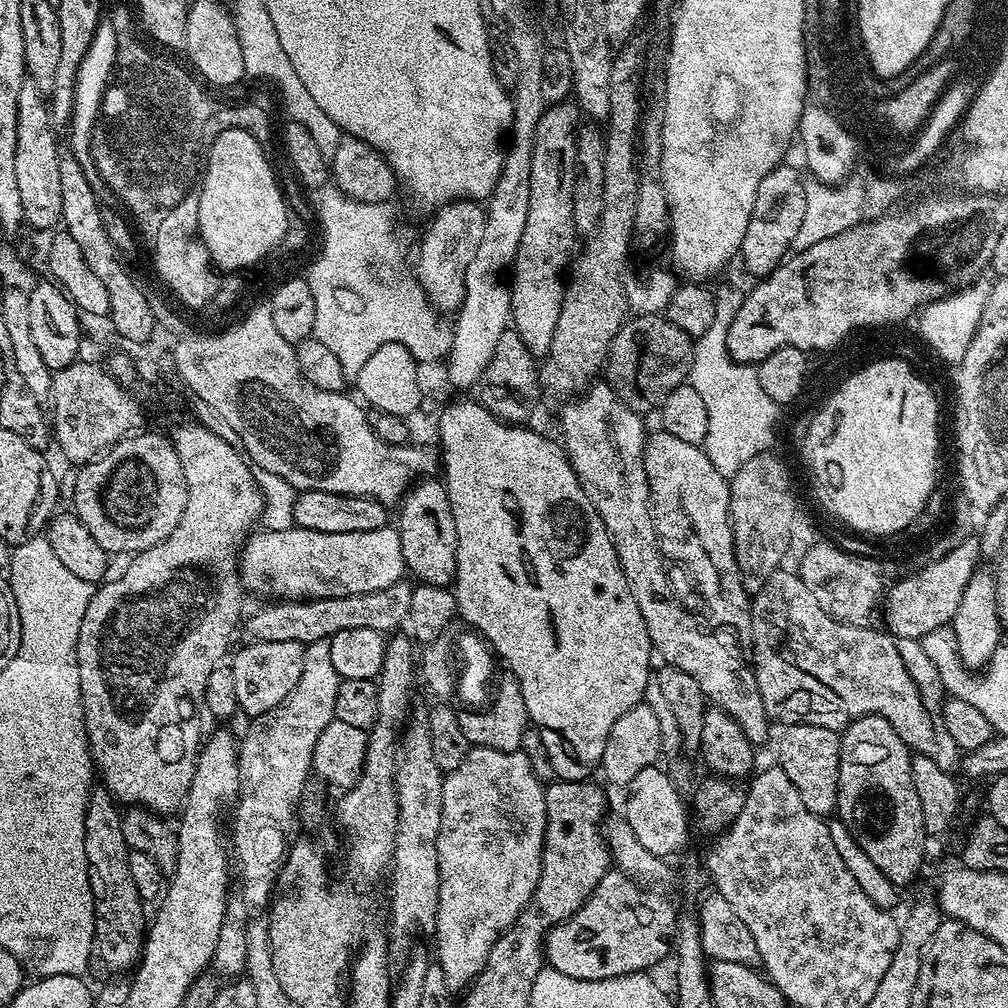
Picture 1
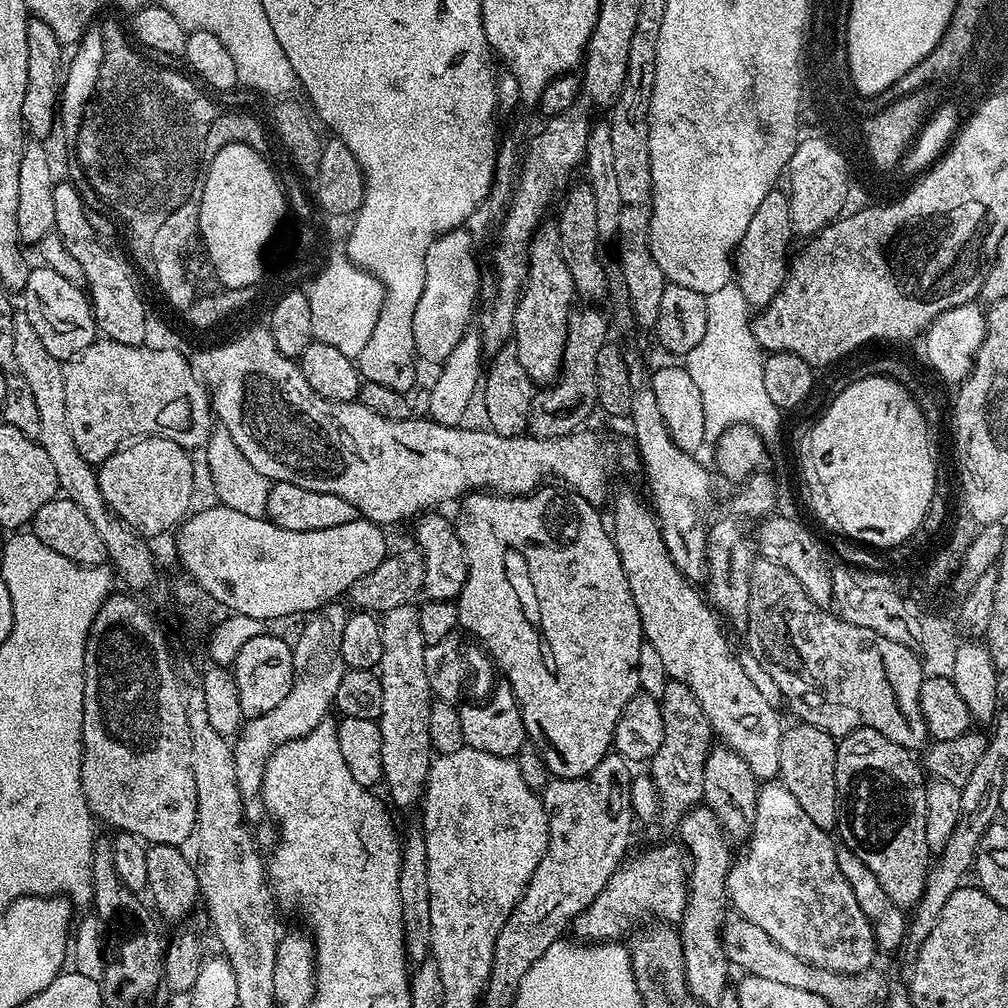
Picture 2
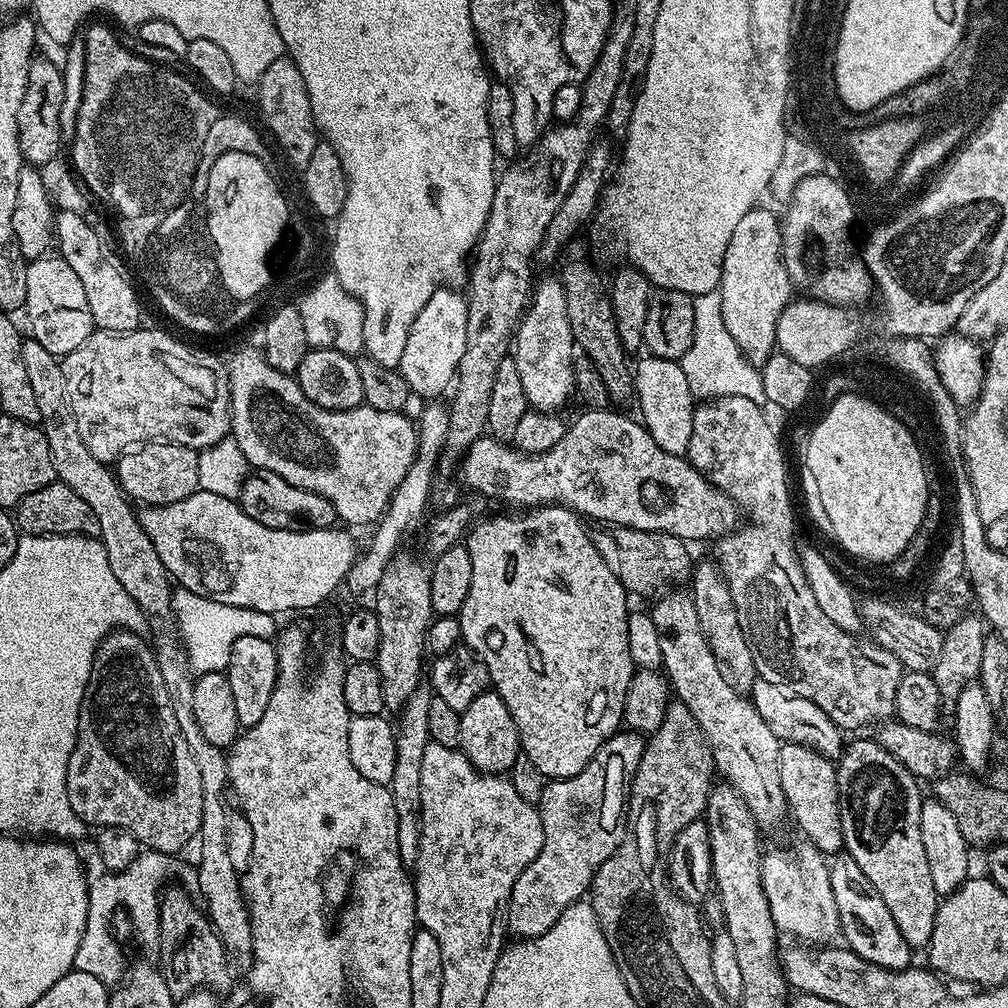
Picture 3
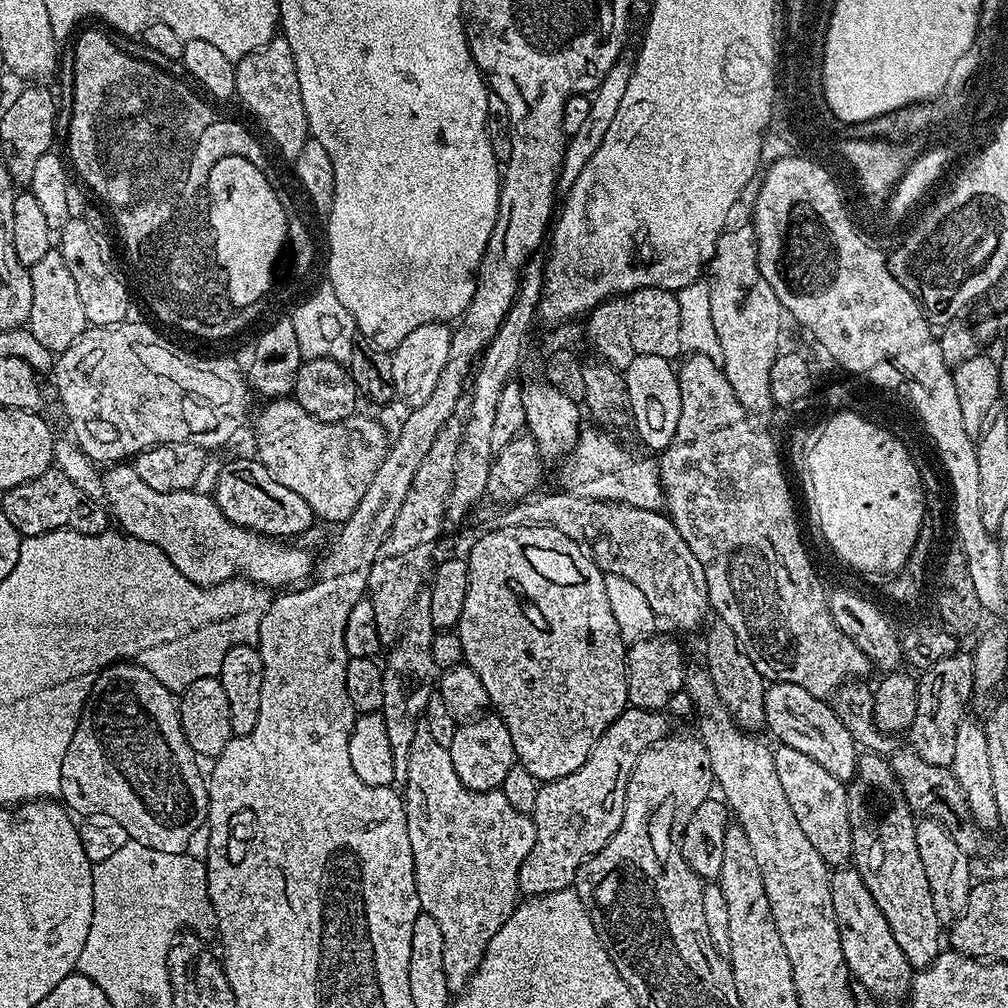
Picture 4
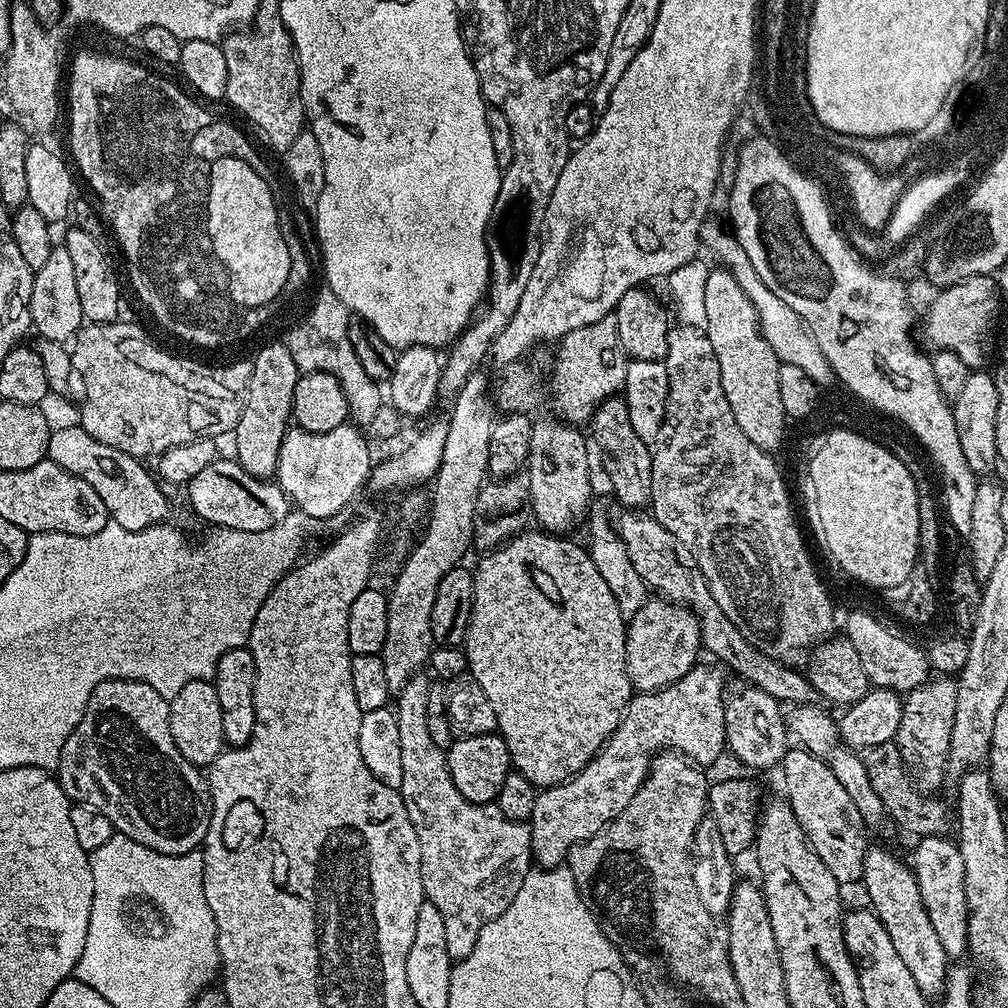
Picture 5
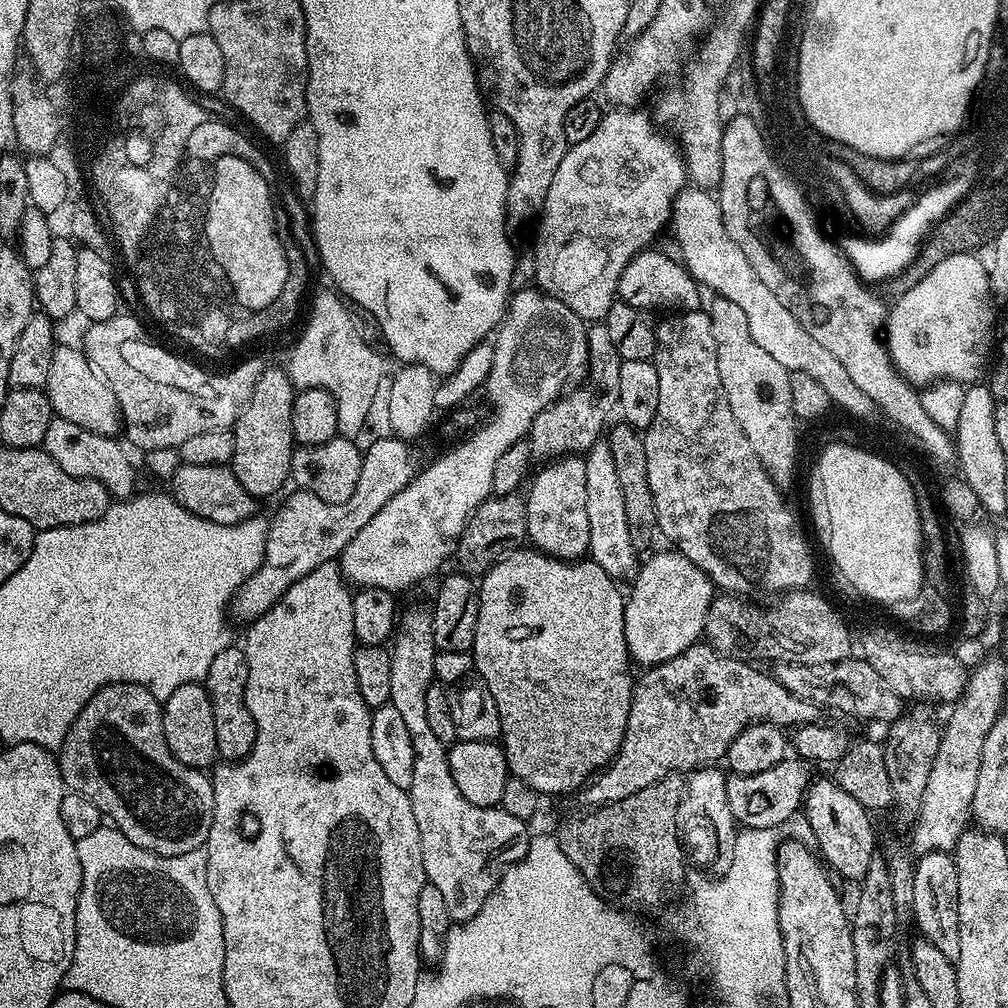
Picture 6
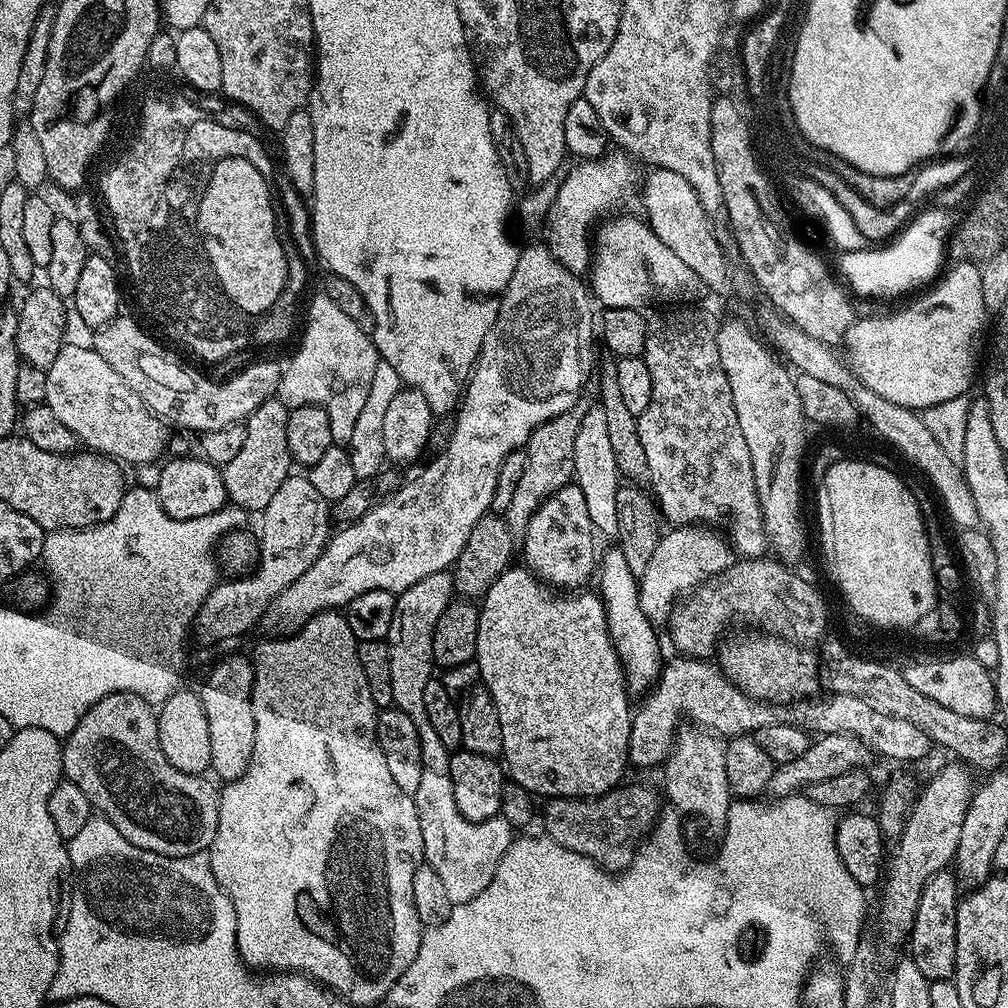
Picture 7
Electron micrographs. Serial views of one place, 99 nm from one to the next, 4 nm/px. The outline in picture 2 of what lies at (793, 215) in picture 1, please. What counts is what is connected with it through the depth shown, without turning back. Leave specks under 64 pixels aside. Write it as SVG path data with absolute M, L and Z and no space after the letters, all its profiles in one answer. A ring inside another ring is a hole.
M787 191L766 194L758 210L754 210L754 218L750 218L750 226L746 226L746 234L742 234L740 245L734 253L734 283L740 287L746 302L753 309L764 309L784 285L790 256L788 243L792 236L794 237L794 229L791 226Z

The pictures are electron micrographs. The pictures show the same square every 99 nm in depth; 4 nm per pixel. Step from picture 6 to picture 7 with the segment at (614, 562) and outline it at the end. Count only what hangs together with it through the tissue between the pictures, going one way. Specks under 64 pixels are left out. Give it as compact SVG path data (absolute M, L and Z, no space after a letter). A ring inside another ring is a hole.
M594 404L587 411L584 410L580 418L578 435L574 440L574 466L575 483L578 484L582 494L585 495L586 508L589 511L593 528L601 535L615 535L617 530L617 490L620 485L620 475L617 470L617 462L614 457L614 450L611 449L611 441L607 431L606 412L599 404Z

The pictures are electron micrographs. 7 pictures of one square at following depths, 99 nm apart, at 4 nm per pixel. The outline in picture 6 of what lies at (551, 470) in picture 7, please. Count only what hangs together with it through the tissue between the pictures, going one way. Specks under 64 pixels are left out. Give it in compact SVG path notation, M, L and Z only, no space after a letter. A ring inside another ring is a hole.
M602 322L593 323L588 328L586 379L576 386L581 388L573 387L565 391L564 395L557 398L546 410L542 410L542 414L534 418L532 428L527 434L527 442L537 461L551 462L562 456L584 454L601 437L609 423L608 415L615 408L617 411L620 404L618 390L620 361L618 350L614 350L614 342L610 342L610 330L606 330Z

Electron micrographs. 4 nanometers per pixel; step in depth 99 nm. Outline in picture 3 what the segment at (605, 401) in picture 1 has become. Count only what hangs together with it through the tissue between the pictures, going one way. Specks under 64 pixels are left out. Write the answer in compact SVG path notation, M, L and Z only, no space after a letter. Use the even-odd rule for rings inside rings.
M668 590L663 593L655 601L657 602L653 608L650 608L650 615L654 622L654 627L658 632L659 649L661 651L661 662L662 662L662 672L666 677L671 691L674 693L675 699L679 703L684 704L690 710L690 714L694 714L694 718L698 718L698 726L702 726L702 734L708 739L708 745L712 751L712 762L717 773L720 772L725 781L731 784L732 787L738 790L738 794L742 794L742 802L746 802L746 806L750 808L750 814L754 814L756 819L756 827L761 830L767 830L767 828L772 828L775 824L780 824L783 820L786 820L788 816L788 803L786 802L786 794L782 794L782 778L778 775L778 754L780 753L781 740L774 736L773 731L770 727L766 726L766 721L758 714L758 710L753 706L751 699L745 693L738 692L736 687L729 682L727 676L724 674L724 669L721 668L720 664L714 658L714 654L710 650L710 646L706 642L706 638L702 634L702 626L698 622L698 610L694 610L694 602L692 601L691 595L687 591L680 592L684 590Z

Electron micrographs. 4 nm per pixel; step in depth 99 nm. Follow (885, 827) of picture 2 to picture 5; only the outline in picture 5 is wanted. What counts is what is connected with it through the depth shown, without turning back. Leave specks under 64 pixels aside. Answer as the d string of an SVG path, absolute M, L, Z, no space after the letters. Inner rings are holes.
M872 846L864 859L863 884L868 891L867 903L882 922L882 926L886 926L890 942L894 942L894 951L909 968L918 990L922 990L922 994L929 998L939 998L944 992L950 958L930 923L930 914L926 914L922 890L918 890L915 872L905 861L903 864L890 849Z

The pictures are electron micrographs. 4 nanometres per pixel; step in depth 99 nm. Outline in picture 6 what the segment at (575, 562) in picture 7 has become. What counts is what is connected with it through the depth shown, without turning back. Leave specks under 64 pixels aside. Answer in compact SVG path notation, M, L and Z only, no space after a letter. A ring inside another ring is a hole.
M573 454L545 463L541 468L544 469L537 476L535 473L527 485L527 488L529 487L528 492L526 491L527 539L535 551L545 552L555 560L581 559L590 546L584 461L579 455Z

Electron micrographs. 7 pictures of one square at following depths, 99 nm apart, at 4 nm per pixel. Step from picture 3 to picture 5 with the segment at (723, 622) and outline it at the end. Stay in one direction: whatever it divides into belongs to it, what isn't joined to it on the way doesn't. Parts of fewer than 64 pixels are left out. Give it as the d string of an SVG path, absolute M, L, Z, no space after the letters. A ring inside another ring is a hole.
M740 686L737 692L729 691L724 702L724 743L748 768L772 768L783 761L790 747L790 731L785 724L785 709L781 701L774 699L766 690L755 686Z

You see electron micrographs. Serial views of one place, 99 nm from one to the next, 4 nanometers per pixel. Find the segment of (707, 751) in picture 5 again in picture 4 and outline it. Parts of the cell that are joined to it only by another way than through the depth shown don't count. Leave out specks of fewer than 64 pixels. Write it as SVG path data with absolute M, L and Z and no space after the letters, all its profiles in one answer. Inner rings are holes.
M627 707L622 715L598 738L594 750L590 750L590 758L574 770L574 774L566 774L566 778L558 778L541 783L538 790L538 803L530 813L536 827L536 841L526 854L526 862L522 862L518 882L519 891L525 897L545 896L551 892L557 892L563 888L573 887L576 883L576 871L587 862L622 826L622 814L626 806L626 786L630 782L630 774L642 758L645 750L654 742L658 742L663 736L669 735L668 720L663 711L651 712L641 708Z

